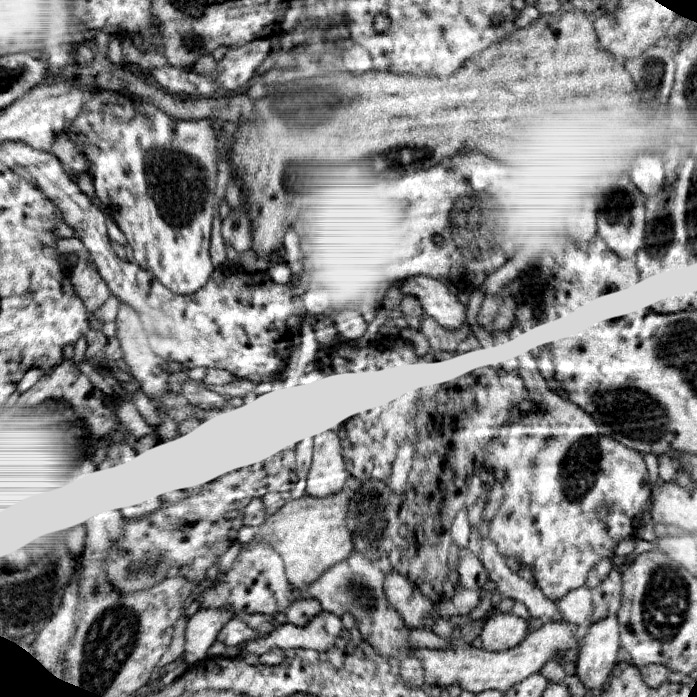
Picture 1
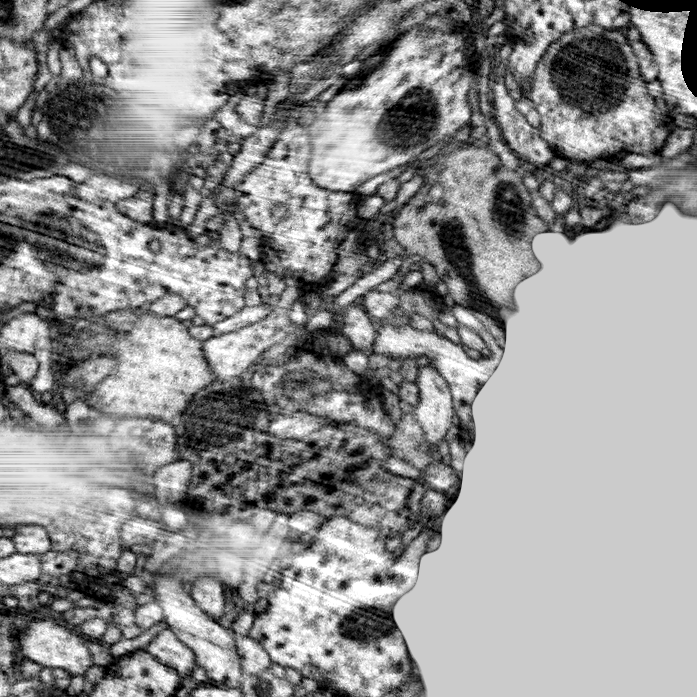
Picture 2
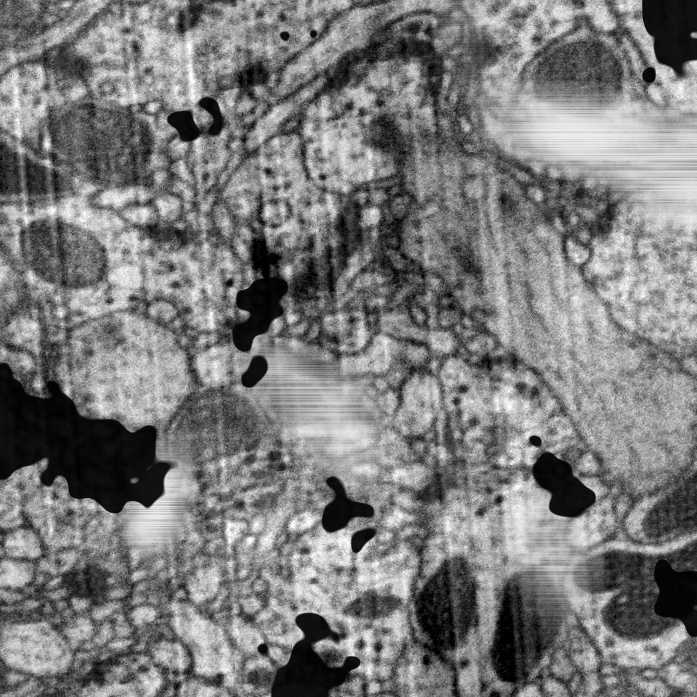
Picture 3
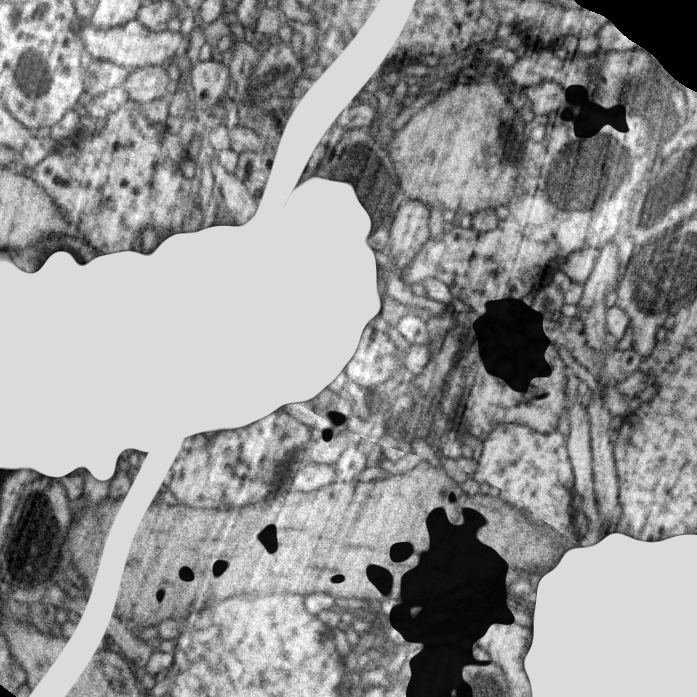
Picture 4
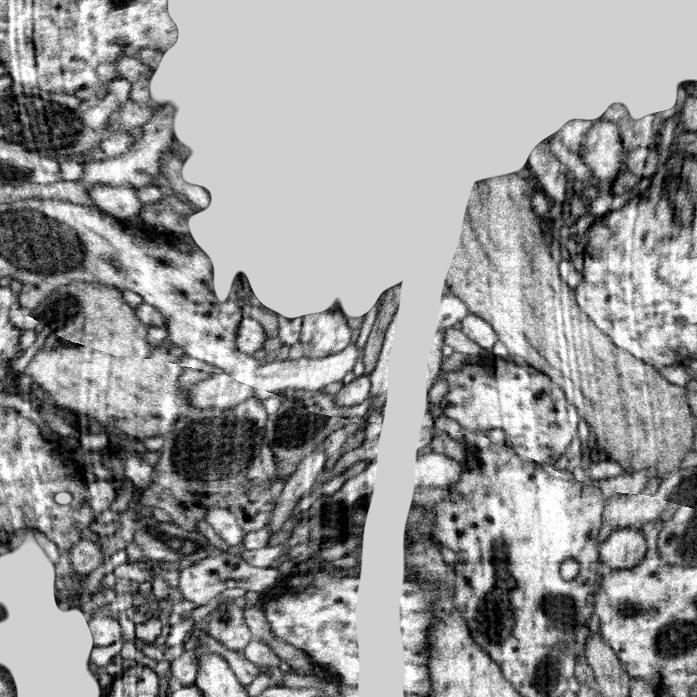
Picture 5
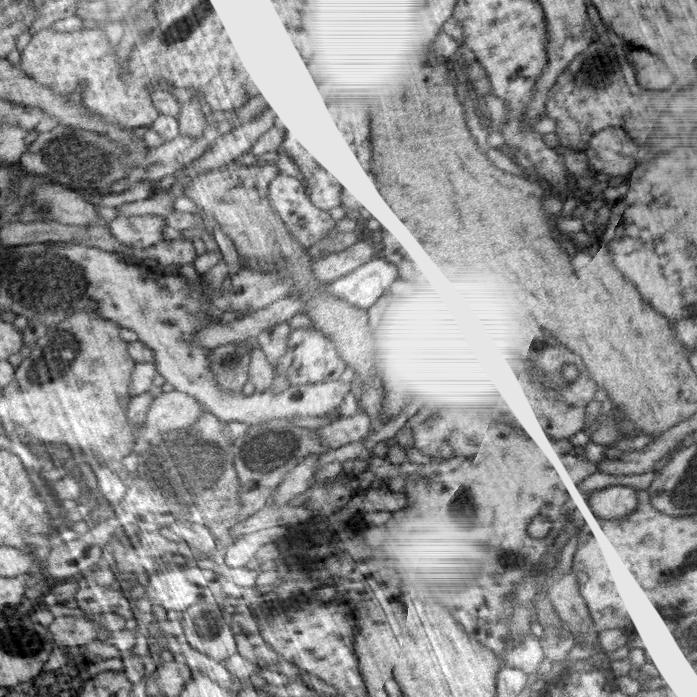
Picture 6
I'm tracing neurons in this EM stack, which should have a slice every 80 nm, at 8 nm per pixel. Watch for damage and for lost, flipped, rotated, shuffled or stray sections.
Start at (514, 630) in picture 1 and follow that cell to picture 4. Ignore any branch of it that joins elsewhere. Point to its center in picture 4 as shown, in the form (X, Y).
(209, 79)

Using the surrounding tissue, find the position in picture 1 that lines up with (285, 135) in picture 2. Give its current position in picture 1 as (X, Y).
(129, 283)

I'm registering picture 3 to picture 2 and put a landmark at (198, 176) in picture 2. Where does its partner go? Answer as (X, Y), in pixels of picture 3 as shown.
(194, 177)

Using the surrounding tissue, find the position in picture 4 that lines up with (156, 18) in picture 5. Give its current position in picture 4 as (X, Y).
(672, 421)

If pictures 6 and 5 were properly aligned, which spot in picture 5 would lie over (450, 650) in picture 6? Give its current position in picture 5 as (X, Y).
(491, 690)

